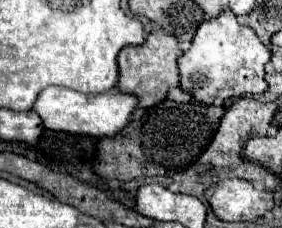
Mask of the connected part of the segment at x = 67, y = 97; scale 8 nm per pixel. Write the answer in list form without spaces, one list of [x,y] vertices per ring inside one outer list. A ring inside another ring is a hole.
[[[49,86],[39,94],[33,110],[41,116],[45,128],[49,130],[85,136],[115,136],[131,122],[137,102],[139,102],[137,96],[121,94],[115,90],[105,94],[85,94],[63,86]]]

